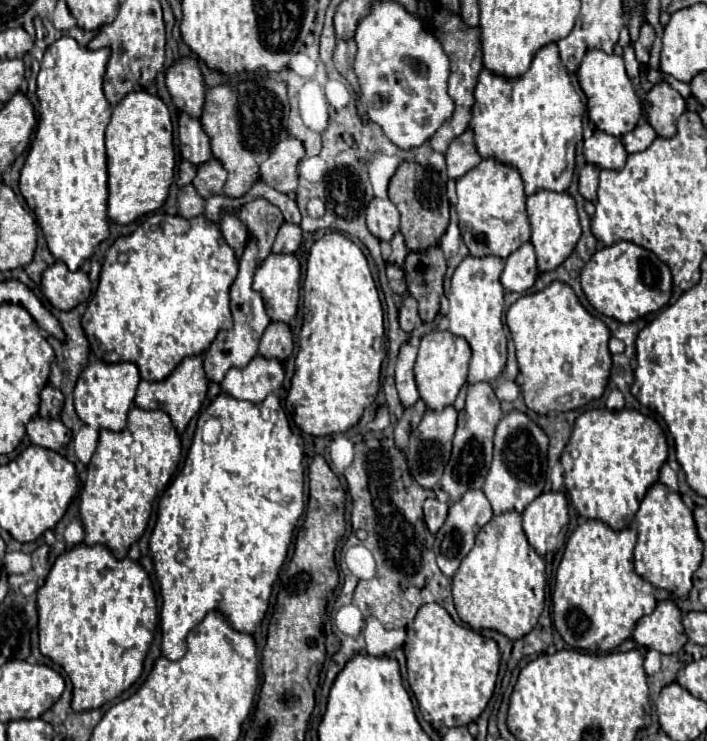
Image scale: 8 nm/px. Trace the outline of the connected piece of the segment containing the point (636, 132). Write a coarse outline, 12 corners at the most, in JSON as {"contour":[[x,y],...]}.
{"contour":[[648,122],[624,134],[624,148],[646,150],[656,138]]}

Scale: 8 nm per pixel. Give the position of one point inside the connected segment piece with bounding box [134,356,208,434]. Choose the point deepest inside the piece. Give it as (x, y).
(180, 395)

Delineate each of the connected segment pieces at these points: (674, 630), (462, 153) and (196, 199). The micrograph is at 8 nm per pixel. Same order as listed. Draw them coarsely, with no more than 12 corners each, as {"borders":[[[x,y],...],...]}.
{"borders":[[[658,602],[638,620],[632,638],[660,654],[688,640],[680,608]],[[468,128],[446,150],[448,176],[458,180],[482,162]],[[192,184],[178,192],[178,214],[194,218],[204,214],[206,200]]]}

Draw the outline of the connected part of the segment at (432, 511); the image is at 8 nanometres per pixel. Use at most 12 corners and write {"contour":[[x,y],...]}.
{"contour":[[424,502],[424,520],[434,534],[448,516],[448,502]]}

